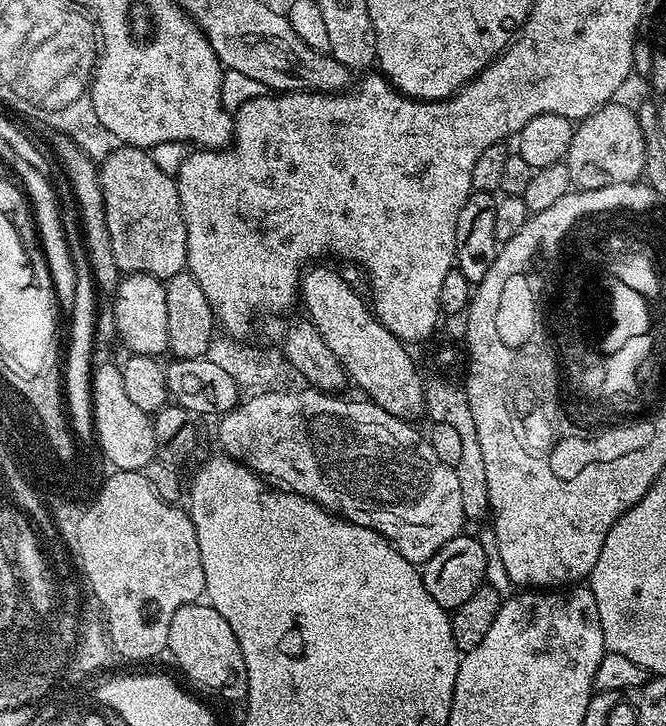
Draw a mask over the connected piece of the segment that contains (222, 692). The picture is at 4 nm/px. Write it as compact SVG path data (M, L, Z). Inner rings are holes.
M197 602L182 606L170 622L167 651L172 652L176 664L197 684L208 692L217 692L224 700L243 701L248 694L246 660L242 658L242 646L230 630L230 622L218 614L211 604Z

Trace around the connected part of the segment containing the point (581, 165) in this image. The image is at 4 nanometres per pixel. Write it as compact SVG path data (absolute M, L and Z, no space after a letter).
M609 102L579 121L572 129L566 157L570 178L577 189L598 190L612 183L639 181L644 175L644 135L633 109Z

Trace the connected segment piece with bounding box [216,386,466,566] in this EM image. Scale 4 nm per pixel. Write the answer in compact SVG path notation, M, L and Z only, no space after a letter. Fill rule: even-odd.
M304 386L301 392L292 392L293 390L283 390L280 392L258 394L256 397L250 397L240 402L236 408L221 415L218 422L220 425L216 428L216 436L220 439L223 455L231 456L233 460L240 461L241 464L252 469L253 472L267 478L272 482L279 482L287 491L297 492L300 496L307 496L316 504L320 504L327 512L335 512L344 520L349 520L352 524L366 526L385 536L394 547L410 563L420 566L425 560L428 560L450 538L461 535L465 531L466 519L462 510L461 488L458 487L458 477L453 465L446 462L438 462L438 454L434 454L434 446L430 446L427 435L423 431L419 432L416 426L413 426L407 420L394 418L392 414L386 414L382 406L372 403L367 398L360 400L340 400L339 395L328 392L318 392L311 386Z

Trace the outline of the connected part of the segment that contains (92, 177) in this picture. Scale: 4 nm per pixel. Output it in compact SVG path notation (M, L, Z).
M58 132L54 136L52 150L70 182L74 198L78 204L76 210L81 219L84 244L87 246L87 257L90 260L92 278L103 293L104 291L108 292L107 294L115 293L122 278L122 273L117 266L117 262L114 261L114 252L110 247L109 231L106 230L105 199L102 198L97 163L82 152L69 135Z

